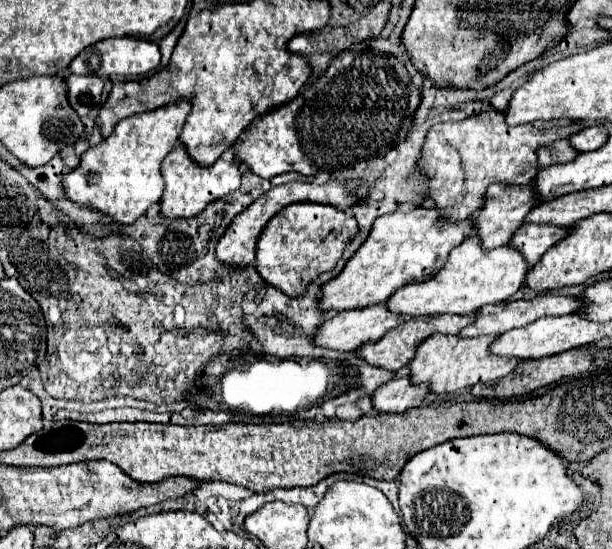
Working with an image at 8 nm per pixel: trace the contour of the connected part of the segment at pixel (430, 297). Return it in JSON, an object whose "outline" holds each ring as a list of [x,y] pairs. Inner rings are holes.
{"outline":[[[469,236],[461,246],[457,246],[445,266],[429,280],[407,284],[399,288],[387,306],[395,314],[427,316],[427,314],[475,314],[485,304],[499,304],[509,300],[521,286],[527,272],[525,256],[513,246],[501,246],[493,250],[483,250],[479,236]]]}

